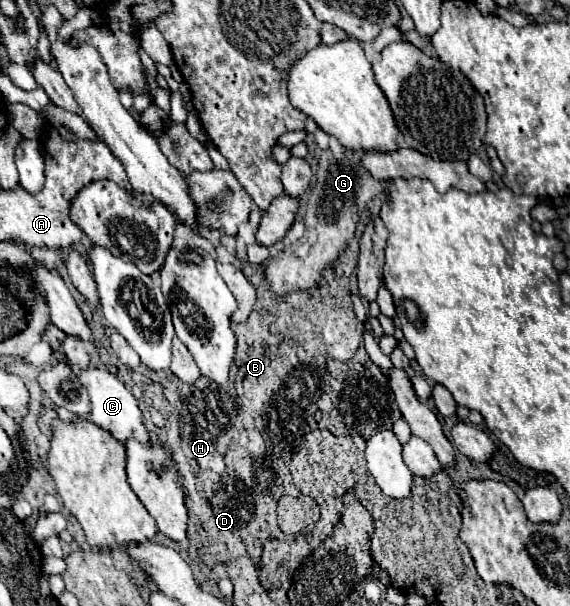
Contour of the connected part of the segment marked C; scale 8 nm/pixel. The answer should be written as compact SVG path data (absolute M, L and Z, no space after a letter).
M88 367L86 371L76 371L76 375L90 395L90 417L88 419L94 425L102 427L104 431L110 431L110 435L118 439L120 443L126 443L128 439L138 439L138 443L150 445L148 431L142 423L142 411L138 409L138 401L118 377L114 377L112 373L104 369L94 369L94 367Z

